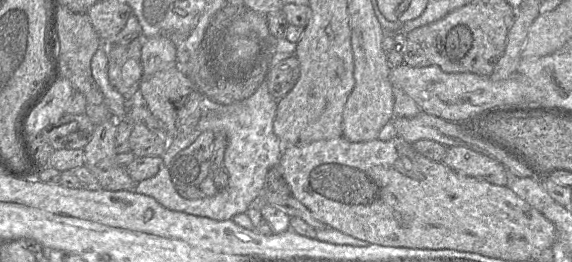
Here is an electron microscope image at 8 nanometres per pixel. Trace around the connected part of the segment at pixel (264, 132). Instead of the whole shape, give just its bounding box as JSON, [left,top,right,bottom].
[134,78,284,231]

